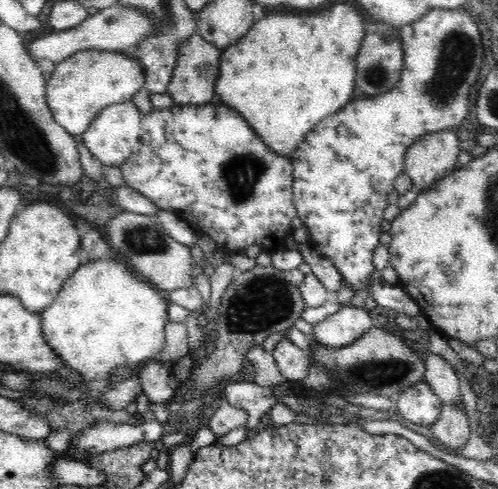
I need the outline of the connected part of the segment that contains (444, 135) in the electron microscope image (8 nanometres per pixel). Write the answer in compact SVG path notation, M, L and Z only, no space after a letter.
M456 130L422 136L406 150L404 172L419 192L428 190L456 170L456 160L462 151Z

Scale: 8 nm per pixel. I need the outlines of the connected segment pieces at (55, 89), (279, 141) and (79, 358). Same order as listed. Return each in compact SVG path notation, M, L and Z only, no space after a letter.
M80 50L55 65L50 79L47 80L45 99L54 120L72 136L82 136L100 112L108 106L132 101L132 97L144 86L144 83L144 67L137 58L131 58L120 51Z
M344 3L328 6L316 14L264 15L236 44L222 51L215 93L222 105L238 111L248 121L267 148L280 156L289 156L316 124L352 101L357 52L368 26L365 19L358 8Z
M121 258L96 260L81 264L68 280L64 281L58 296L44 311L42 316L42 333L44 341L52 351L56 351L64 362L64 368L78 371L86 386L95 394L104 394L110 390L111 372L119 368L135 368L143 364L142 360L156 358L164 349L168 304L156 288L140 278L134 269Z

